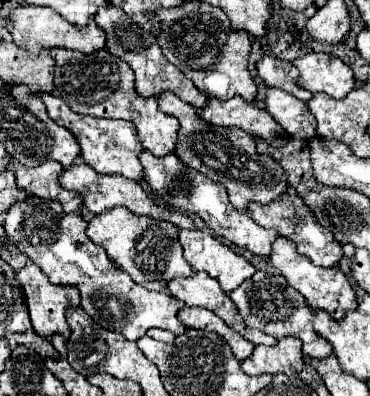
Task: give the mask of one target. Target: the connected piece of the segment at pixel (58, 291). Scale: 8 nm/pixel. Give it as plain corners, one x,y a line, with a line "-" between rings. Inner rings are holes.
31,260
27,262
27,266
23,270
17,272
17,280
21,282
23,292
25,292
25,302
27,302
29,314
31,314
33,330
39,336
45,336
45,338
61,334
67,340
71,330
69,330
69,324
65,320
65,312
67,312
69,306
79,306
79,290
75,286
55,286
55,284
51,284
47,280
47,276
39,270
39,266
33,264

